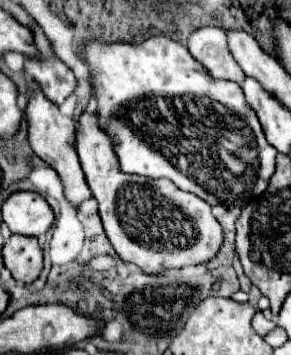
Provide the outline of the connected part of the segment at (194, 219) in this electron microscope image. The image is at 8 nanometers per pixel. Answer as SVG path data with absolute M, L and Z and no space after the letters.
M82 112L78 124L80 128L76 130L74 148L90 192L100 204L106 236L124 262L140 266L146 274L160 274L168 268L204 264L216 256L224 236L208 202L176 188L170 180L150 180L146 176L120 172L112 138L98 126L96 112Z

